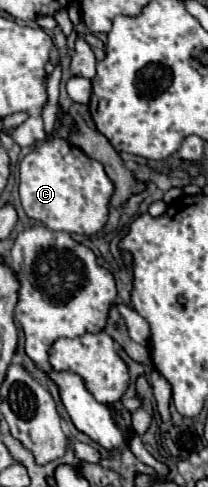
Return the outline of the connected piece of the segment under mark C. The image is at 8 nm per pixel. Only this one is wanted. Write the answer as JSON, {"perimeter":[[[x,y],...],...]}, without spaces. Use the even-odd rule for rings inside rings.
{"perimeter":[[[66,139],[40,143],[20,163],[20,199],[26,215],[52,231],[78,235],[98,233],[108,219],[108,201],[114,191],[104,167]],[[64,153],[64,163],[62,163]]]}

